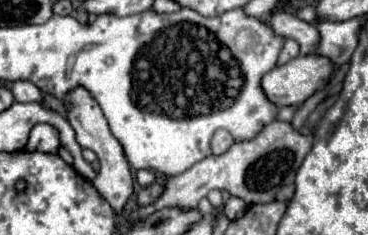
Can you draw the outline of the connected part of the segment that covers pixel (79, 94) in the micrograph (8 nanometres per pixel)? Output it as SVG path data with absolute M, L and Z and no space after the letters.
M75 88L67 98L71 104L71 110L67 114L71 126L75 128L77 134L77 142L81 144L81 148L89 148L97 154L101 168L97 172L97 178L93 180L93 186L101 192L101 196L111 204L111 208L121 214L127 200L133 196L133 174L131 174L131 166L127 164L127 156L123 152L123 146L119 144L119 140L115 140L115 136L111 134L107 120L99 108L99 104L89 96L89 92L85 88Z

